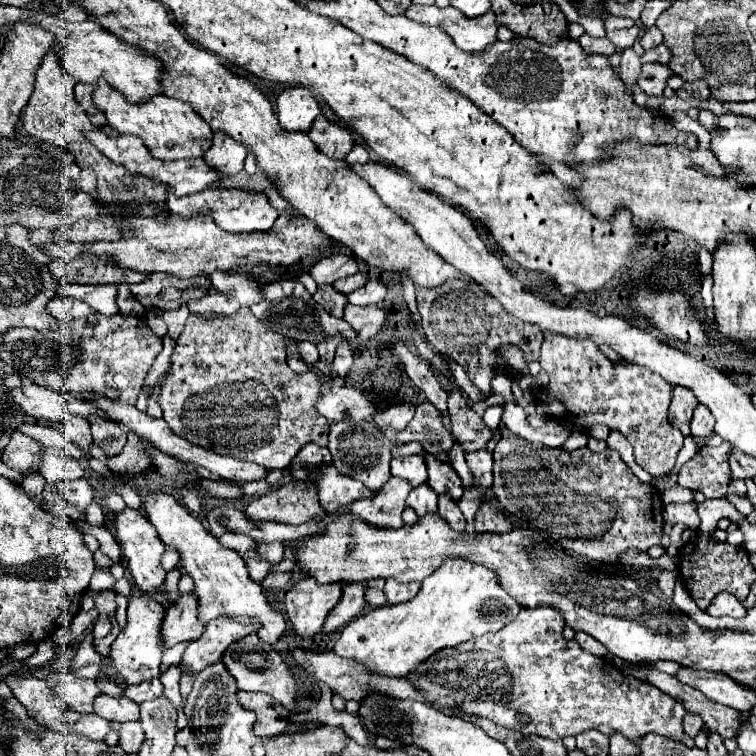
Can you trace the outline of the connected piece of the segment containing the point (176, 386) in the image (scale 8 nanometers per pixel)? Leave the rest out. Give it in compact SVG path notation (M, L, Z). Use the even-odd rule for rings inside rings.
M240 308L236 314L232 316L222 316L222 314L214 314L210 316L202 316L202 314L190 314L186 320L186 326L176 342L176 350L172 354L172 362L170 362L170 376L162 382L162 394L160 394L160 406L164 410L164 420L168 422L168 426L172 428L174 434L186 438L188 442L202 446L202 448L210 448L218 454L226 454L238 460L248 460L248 462L256 462L264 468L288 468L290 462L294 460L294 456L298 454L298 450L306 444L306 442L316 442L320 446L326 446L326 438L328 438L328 420L324 420L324 416L320 416L320 412L316 412L316 400L320 400L320 380L314 372L306 372L306 374L294 374L288 364L286 364L286 340L282 334L276 334L272 330L268 330L252 312L250 308Z

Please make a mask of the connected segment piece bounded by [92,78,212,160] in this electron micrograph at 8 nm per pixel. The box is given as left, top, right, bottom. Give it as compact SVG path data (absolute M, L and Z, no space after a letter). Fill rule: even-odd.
M104 78L98 80L92 98L94 104L106 114L106 120L112 128L116 128L122 134L140 136L144 144L150 148L150 152L160 160L200 158L210 148L212 130L208 128L206 120L200 120L200 116L192 112L192 106L188 102L170 98L166 94L156 94L142 104L132 104L120 92L114 92L114 88ZM174 146L184 146L188 150L174 150Z

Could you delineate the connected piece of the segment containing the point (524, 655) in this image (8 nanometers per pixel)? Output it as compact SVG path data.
M546 606L522 608L518 618L504 626L500 632L468 640L464 644L458 644L456 648L442 648L440 652L436 652L436 656L424 660L424 664L420 664L420 668L412 672L412 676L406 676L406 680L418 688L420 678L426 676L432 688L440 686L442 692L438 694L434 690L420 690L424 700L428 700L428 704L436 706L438 710L462 712L464 720L488 718L498 726L524 734L538 734L548 740L562 740L564 736L576 736L584 730L594 728L606 736L614 730L622 732L628 740L636 740L648 732L656 732L674 742L684 742L689 748L695 746L694 740L682 728L682 718L686 714L682 704L676 704L676 700L660 692L660 688L636 680L610 666L604 658L588 654L580 648L578 642L566 640L562 636L562 628L564 618L558 610Z

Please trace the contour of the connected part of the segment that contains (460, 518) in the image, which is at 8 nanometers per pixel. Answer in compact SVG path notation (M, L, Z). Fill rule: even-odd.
M440 494L438 496L438 514L456 530L456 532L462 532L466 528L466 520L464 520L464 514L460 512L458 504L452 500L452 496L448 494Z

